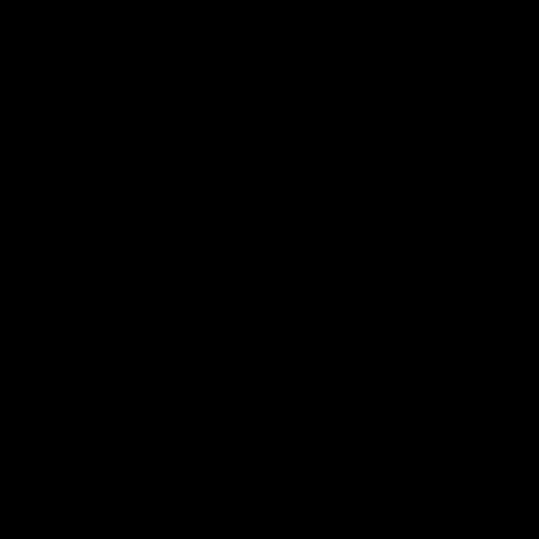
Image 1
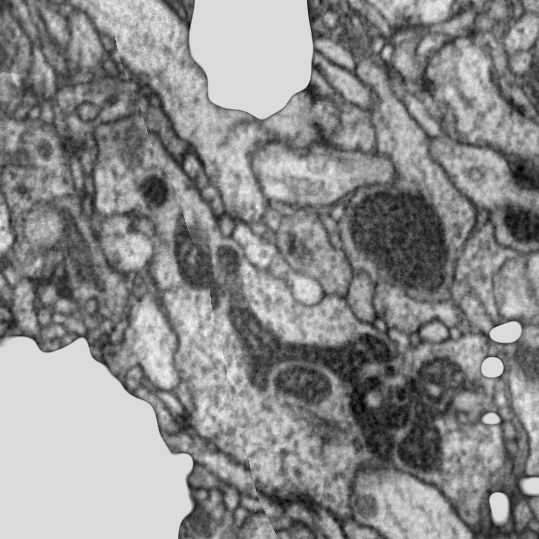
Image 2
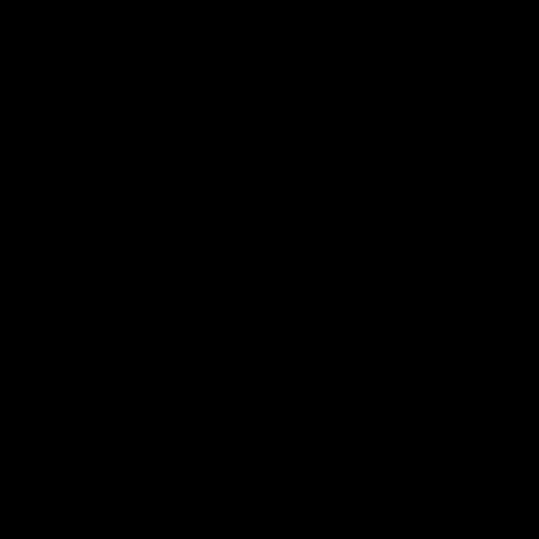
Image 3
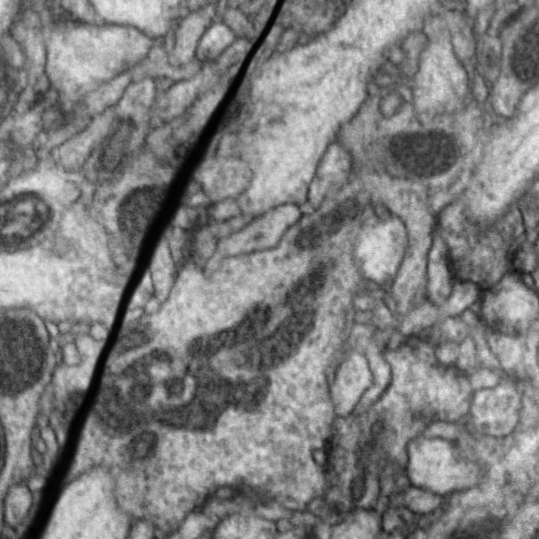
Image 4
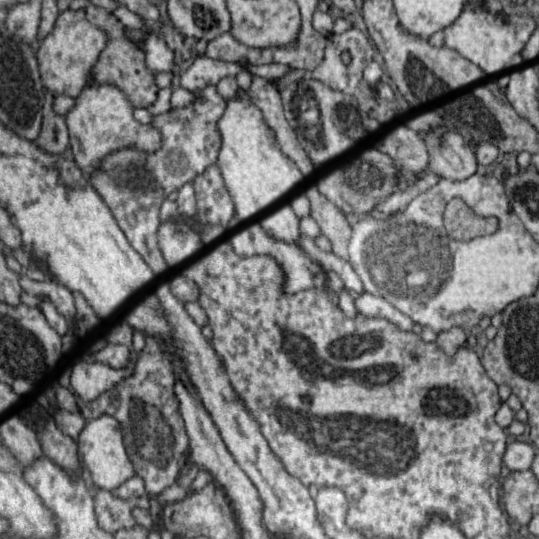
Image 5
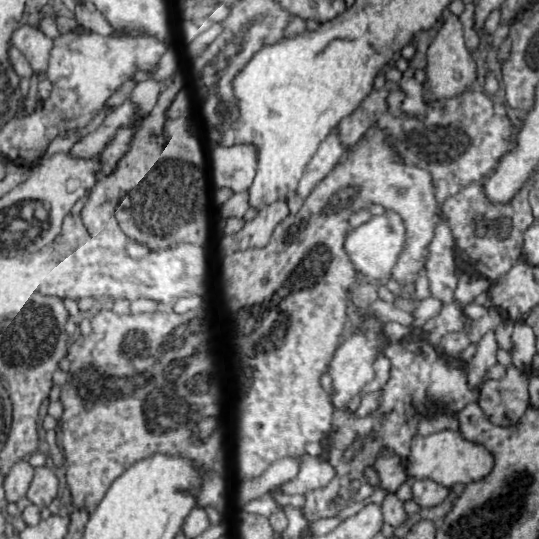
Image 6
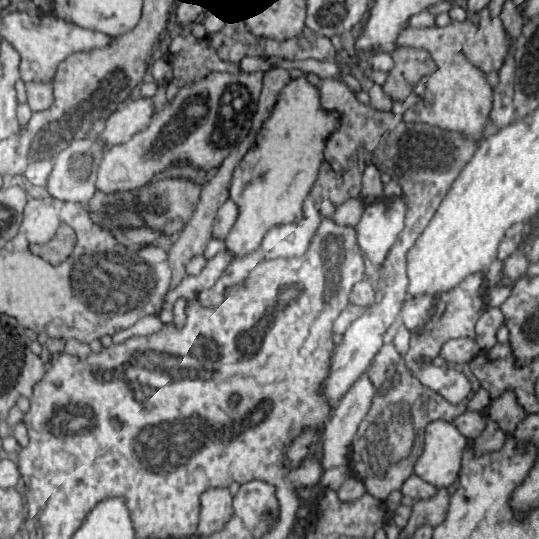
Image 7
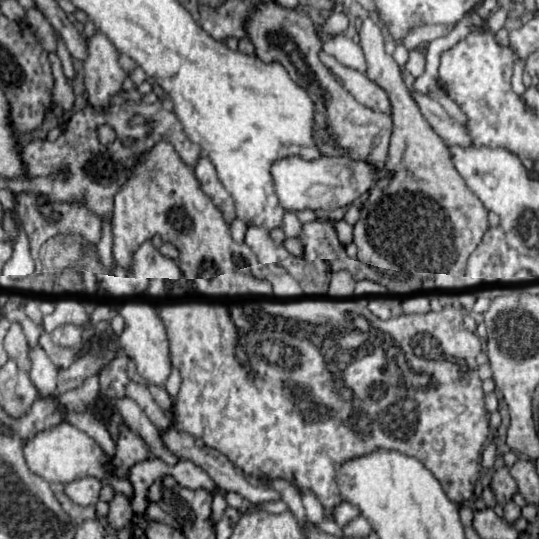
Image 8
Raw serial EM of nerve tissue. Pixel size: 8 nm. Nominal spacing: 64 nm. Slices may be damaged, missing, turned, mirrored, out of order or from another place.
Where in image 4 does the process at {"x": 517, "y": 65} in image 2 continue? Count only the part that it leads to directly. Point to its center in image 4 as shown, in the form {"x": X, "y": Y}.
{"x": 12, "y": 51}

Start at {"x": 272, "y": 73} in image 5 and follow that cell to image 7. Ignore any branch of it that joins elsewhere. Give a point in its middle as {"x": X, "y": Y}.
{"x": 248, "y": 64}

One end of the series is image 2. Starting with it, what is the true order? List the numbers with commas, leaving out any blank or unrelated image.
2, 8, 6, 4, 7, 5

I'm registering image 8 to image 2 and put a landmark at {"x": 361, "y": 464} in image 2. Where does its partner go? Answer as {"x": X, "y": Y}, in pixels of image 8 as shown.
{"x": 341, "y": 440}

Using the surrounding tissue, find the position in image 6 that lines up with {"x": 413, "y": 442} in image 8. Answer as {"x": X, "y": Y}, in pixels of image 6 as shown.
{"x": 142, "y": 442}

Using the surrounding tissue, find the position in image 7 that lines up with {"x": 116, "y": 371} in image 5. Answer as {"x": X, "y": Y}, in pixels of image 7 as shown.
{"x": 420, "y": 378}

